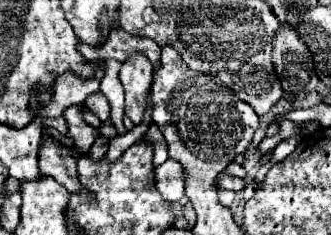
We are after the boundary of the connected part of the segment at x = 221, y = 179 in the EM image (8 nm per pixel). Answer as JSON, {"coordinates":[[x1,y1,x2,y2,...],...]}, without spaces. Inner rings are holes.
{"coordinates":[[220,173,218,175,218,185,222,189,228,189,228,191,234,191,234,193,240,195,244,191,244,187,246,187,246,181,244,179,238,179,238,177,230,177,226,173]]}

